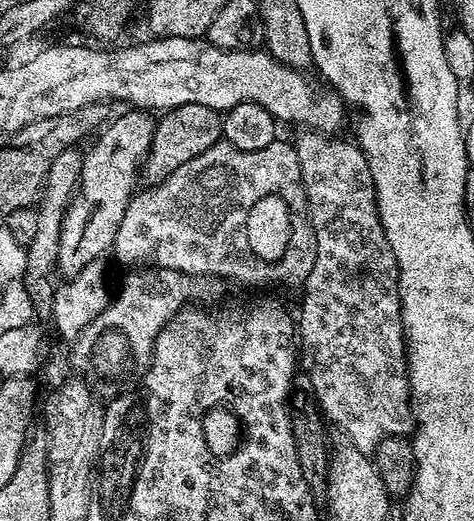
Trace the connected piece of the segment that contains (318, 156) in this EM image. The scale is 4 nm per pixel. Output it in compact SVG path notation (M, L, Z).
M305 130L302 131L302 136L295 140L295 147L297 149L297 157L299 158L299 170L301 171L301 177L303 178L303 186L305 187L305 201L309 207L309 221L313 227L313 233L315 234L315 246L317 247L317 257L313 263L313 269L311 274L303 285L303 293L305 292L305 297L301 300L301 324L299 320L299 364L305 367L305 372L309 375L309 384L308 387L311 389L311 395L314 400L317 402L317 407L321 409L325 418L333 425L333 423L341 428L341 432L346 441L351 443L358 449L358 451L372 454L375 452L376 448L379 446L384 439L387 439L389 436L400 436L408 437L410 433L414 431L415 421L413 419L413 401L409 398L409 365L407 363L407 353L405 350L405 327L401 321L401 292L397 288L397 252L395 251L394 245L387 242L385 237L385 231L381 225L381 219L377 213L377 195L375 194L375 186L373 185L373 179L371 178L371 170L367 166L365 161L365 156L361 153L360 147L356 143L350 142L348 144L345 140L337 140L341 138L334 138L332 135L319 132L316 130Z

